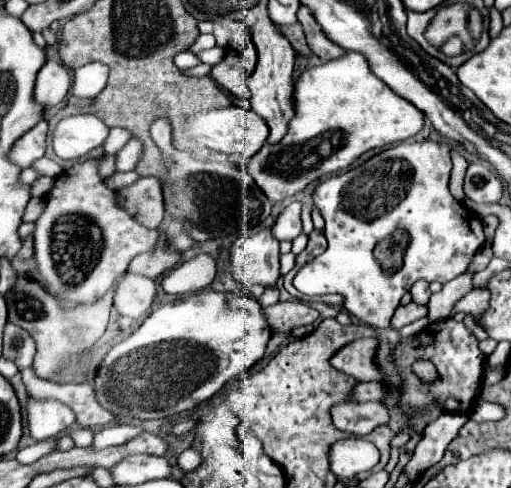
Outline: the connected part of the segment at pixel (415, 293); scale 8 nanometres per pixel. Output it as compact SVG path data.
M426 280L414 282L412 288L410 288L410 294L412 294L412 300L414 300L414 302L418 302L418 304L428 304L428 298L430 298L428 282L426 282Z

